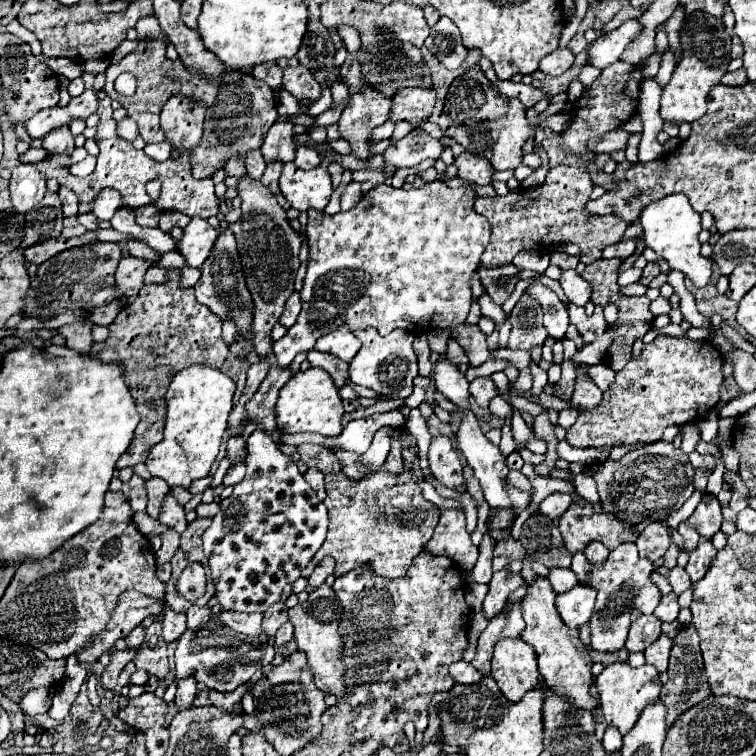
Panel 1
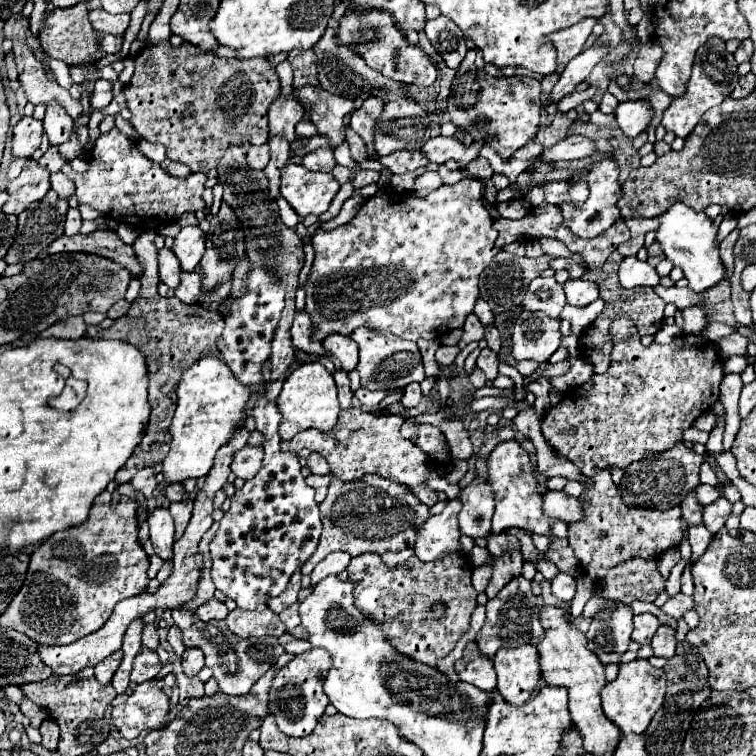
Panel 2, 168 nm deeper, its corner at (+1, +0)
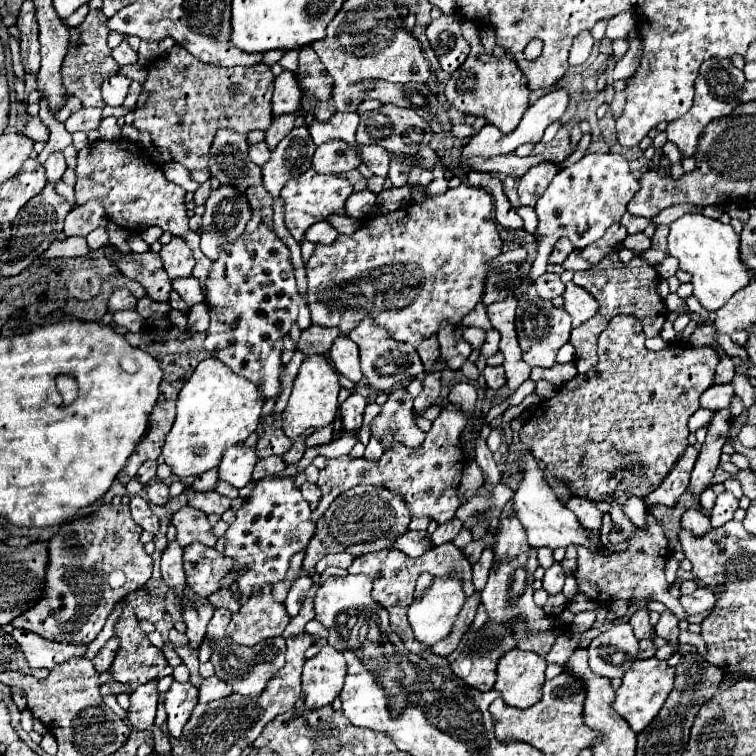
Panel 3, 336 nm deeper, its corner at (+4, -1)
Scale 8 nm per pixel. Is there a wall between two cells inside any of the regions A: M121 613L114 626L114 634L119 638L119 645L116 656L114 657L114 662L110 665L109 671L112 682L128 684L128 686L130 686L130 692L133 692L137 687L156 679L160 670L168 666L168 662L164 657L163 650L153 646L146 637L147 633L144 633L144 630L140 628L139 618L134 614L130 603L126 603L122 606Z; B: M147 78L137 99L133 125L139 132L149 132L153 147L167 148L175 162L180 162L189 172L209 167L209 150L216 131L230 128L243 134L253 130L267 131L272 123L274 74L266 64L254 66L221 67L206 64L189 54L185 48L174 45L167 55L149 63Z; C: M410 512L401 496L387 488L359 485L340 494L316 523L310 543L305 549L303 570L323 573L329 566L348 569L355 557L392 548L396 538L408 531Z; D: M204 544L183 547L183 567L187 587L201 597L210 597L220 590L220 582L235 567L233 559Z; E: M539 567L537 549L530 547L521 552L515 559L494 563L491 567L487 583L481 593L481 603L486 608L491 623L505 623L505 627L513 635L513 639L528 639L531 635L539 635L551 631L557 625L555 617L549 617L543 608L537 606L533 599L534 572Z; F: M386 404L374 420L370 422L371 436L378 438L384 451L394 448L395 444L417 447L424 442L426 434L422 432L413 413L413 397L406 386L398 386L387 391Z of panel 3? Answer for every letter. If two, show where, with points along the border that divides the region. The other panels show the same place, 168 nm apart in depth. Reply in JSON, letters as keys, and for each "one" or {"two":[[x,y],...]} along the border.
{"A":"one","B":"one","C":{"two":[[355,556],[346,551],[327,553],[315,566]]},"D":"one","E":"one","F":"one"}

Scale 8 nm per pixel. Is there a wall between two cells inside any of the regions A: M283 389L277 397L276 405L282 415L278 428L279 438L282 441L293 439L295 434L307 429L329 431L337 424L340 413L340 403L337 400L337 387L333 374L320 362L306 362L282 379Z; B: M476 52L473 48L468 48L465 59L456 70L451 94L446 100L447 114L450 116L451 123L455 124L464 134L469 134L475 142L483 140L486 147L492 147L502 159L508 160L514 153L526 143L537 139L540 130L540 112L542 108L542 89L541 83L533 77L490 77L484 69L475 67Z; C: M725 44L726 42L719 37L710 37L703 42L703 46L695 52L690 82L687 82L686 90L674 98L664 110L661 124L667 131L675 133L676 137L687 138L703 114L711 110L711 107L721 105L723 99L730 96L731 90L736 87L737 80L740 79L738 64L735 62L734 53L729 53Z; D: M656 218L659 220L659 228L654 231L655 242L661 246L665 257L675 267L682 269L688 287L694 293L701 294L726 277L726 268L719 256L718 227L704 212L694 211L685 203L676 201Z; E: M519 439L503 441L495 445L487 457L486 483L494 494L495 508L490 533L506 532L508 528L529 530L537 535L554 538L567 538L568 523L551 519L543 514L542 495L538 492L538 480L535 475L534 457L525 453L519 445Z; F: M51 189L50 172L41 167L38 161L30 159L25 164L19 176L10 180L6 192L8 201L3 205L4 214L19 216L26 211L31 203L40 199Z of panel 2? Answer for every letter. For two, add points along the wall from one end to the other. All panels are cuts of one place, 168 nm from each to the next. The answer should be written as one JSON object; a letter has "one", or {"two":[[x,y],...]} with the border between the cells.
{"A":"one","B":"one","C":"one","D":"one","E":"one","F":"one"}

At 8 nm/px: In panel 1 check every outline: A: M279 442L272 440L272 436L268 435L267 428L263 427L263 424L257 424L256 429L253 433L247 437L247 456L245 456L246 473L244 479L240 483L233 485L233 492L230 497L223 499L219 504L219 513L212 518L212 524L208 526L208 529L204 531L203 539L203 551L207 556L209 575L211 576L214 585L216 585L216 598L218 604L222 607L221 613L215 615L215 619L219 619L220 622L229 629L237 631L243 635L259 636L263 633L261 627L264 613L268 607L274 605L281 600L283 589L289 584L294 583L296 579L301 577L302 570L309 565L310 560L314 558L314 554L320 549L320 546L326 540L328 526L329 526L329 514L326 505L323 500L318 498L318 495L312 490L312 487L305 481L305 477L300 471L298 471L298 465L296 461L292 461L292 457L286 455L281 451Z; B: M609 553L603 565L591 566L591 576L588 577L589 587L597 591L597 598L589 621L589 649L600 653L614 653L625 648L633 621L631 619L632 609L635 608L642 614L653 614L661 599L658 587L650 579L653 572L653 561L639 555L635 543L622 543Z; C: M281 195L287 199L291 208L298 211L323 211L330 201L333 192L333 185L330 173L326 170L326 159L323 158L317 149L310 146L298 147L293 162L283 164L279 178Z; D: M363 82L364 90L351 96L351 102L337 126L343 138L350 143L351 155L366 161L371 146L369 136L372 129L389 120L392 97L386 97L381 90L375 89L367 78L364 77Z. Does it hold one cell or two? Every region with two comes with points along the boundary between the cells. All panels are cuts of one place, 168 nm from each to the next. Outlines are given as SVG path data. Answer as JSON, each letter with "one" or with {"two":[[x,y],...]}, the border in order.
{"A":{"two":[[222,610],[259,611],[263,614]]},"B":"one","C":{"two":[[294,162],[296,166],[303,169],[314,168],[322,163],[325,164]]},"D":"one"}

